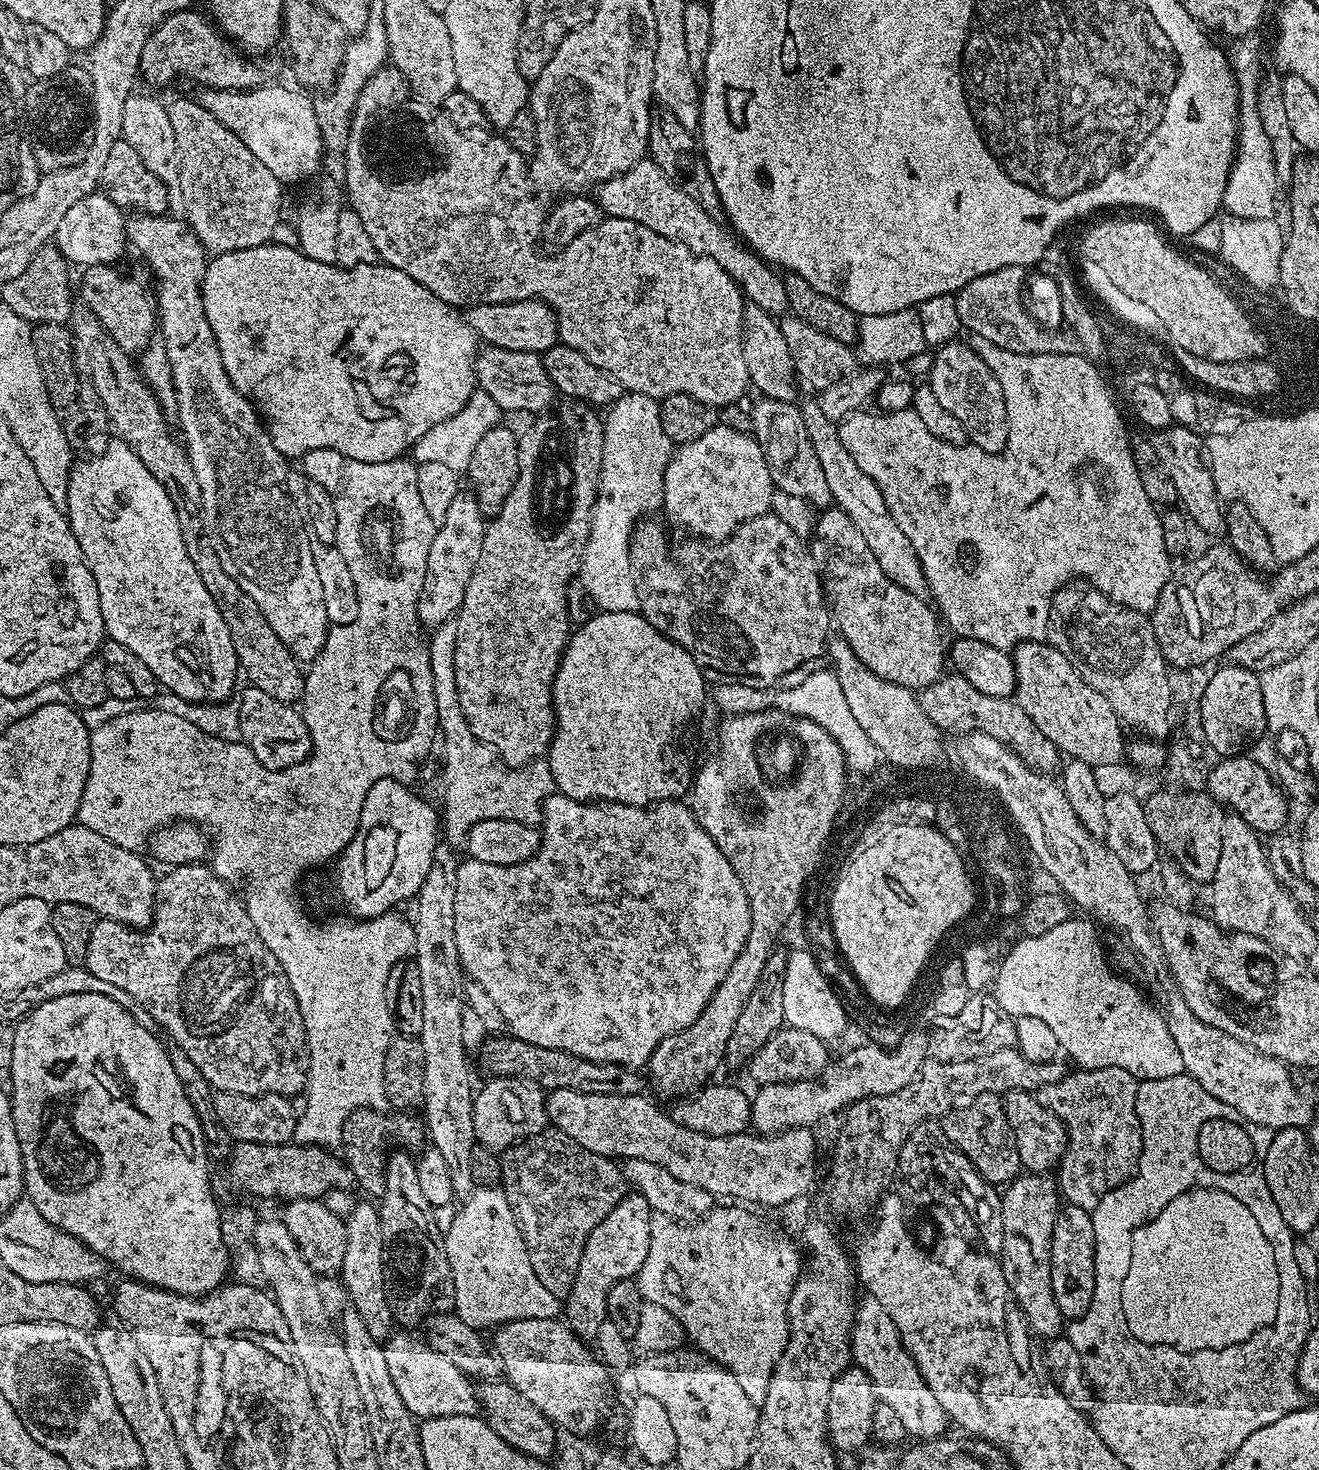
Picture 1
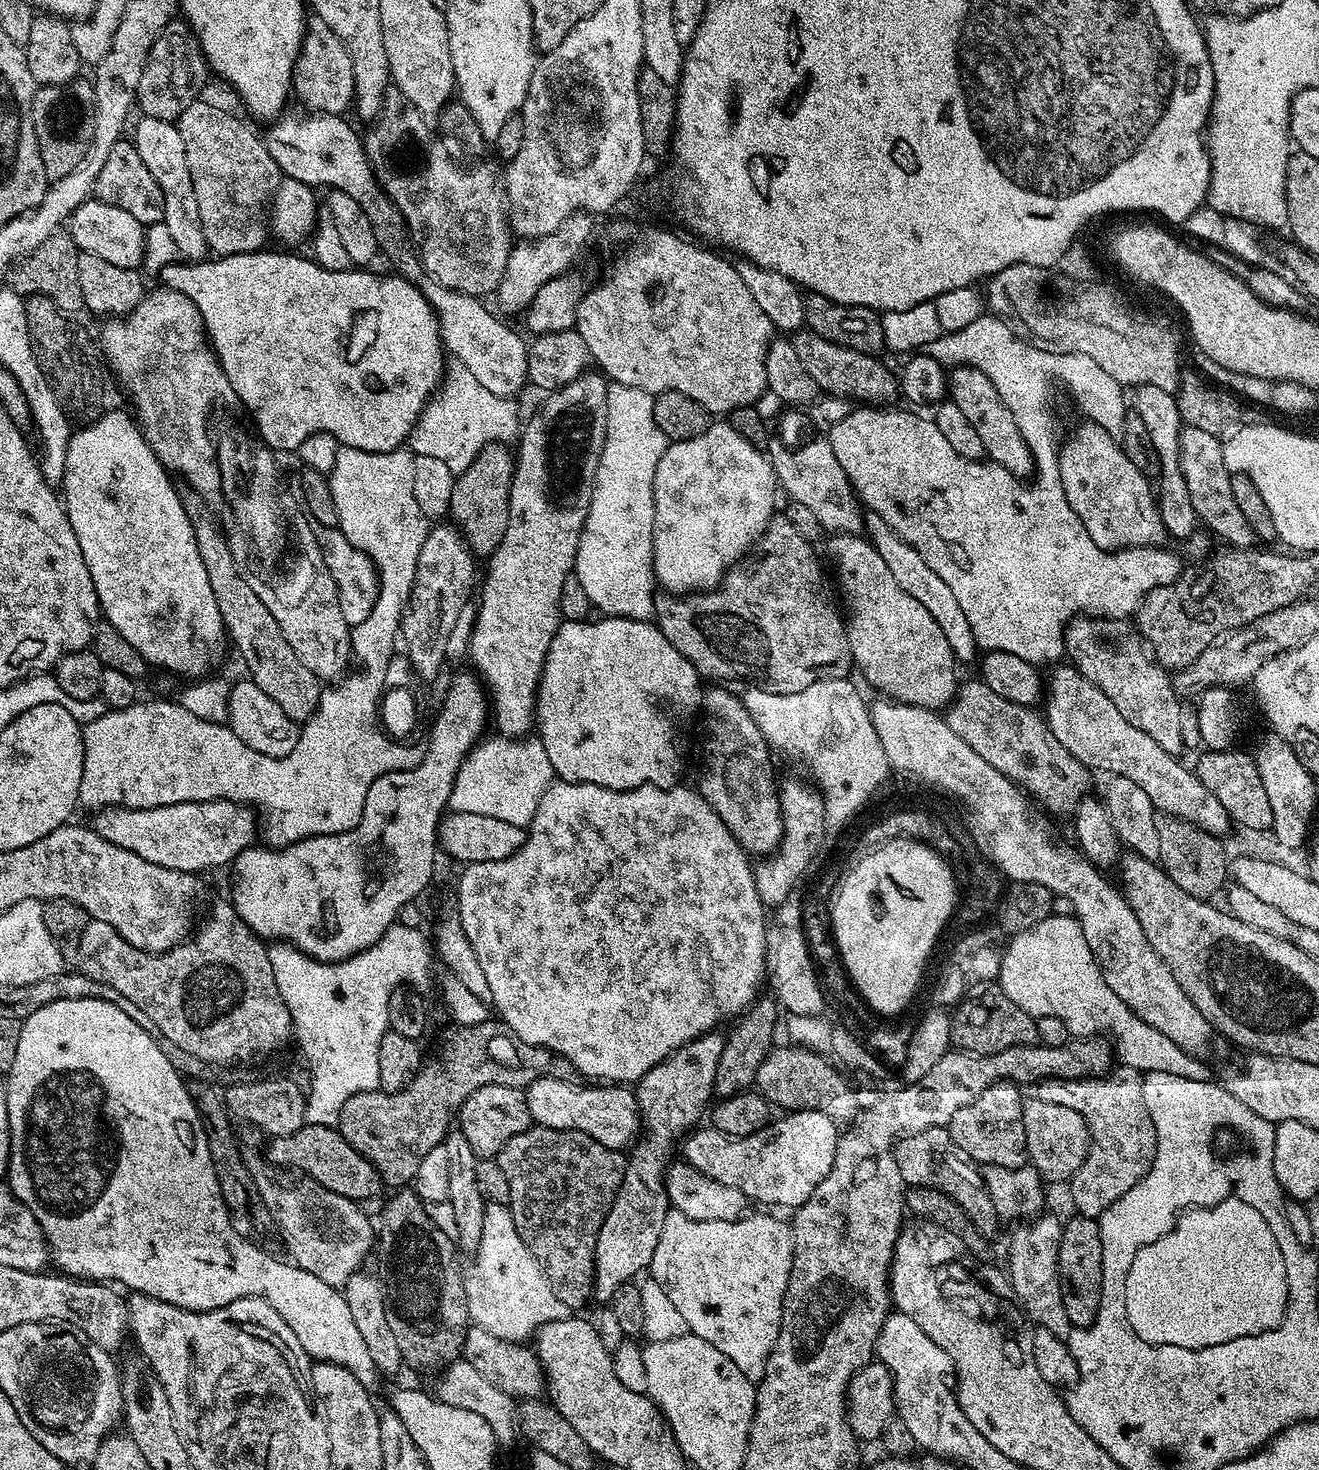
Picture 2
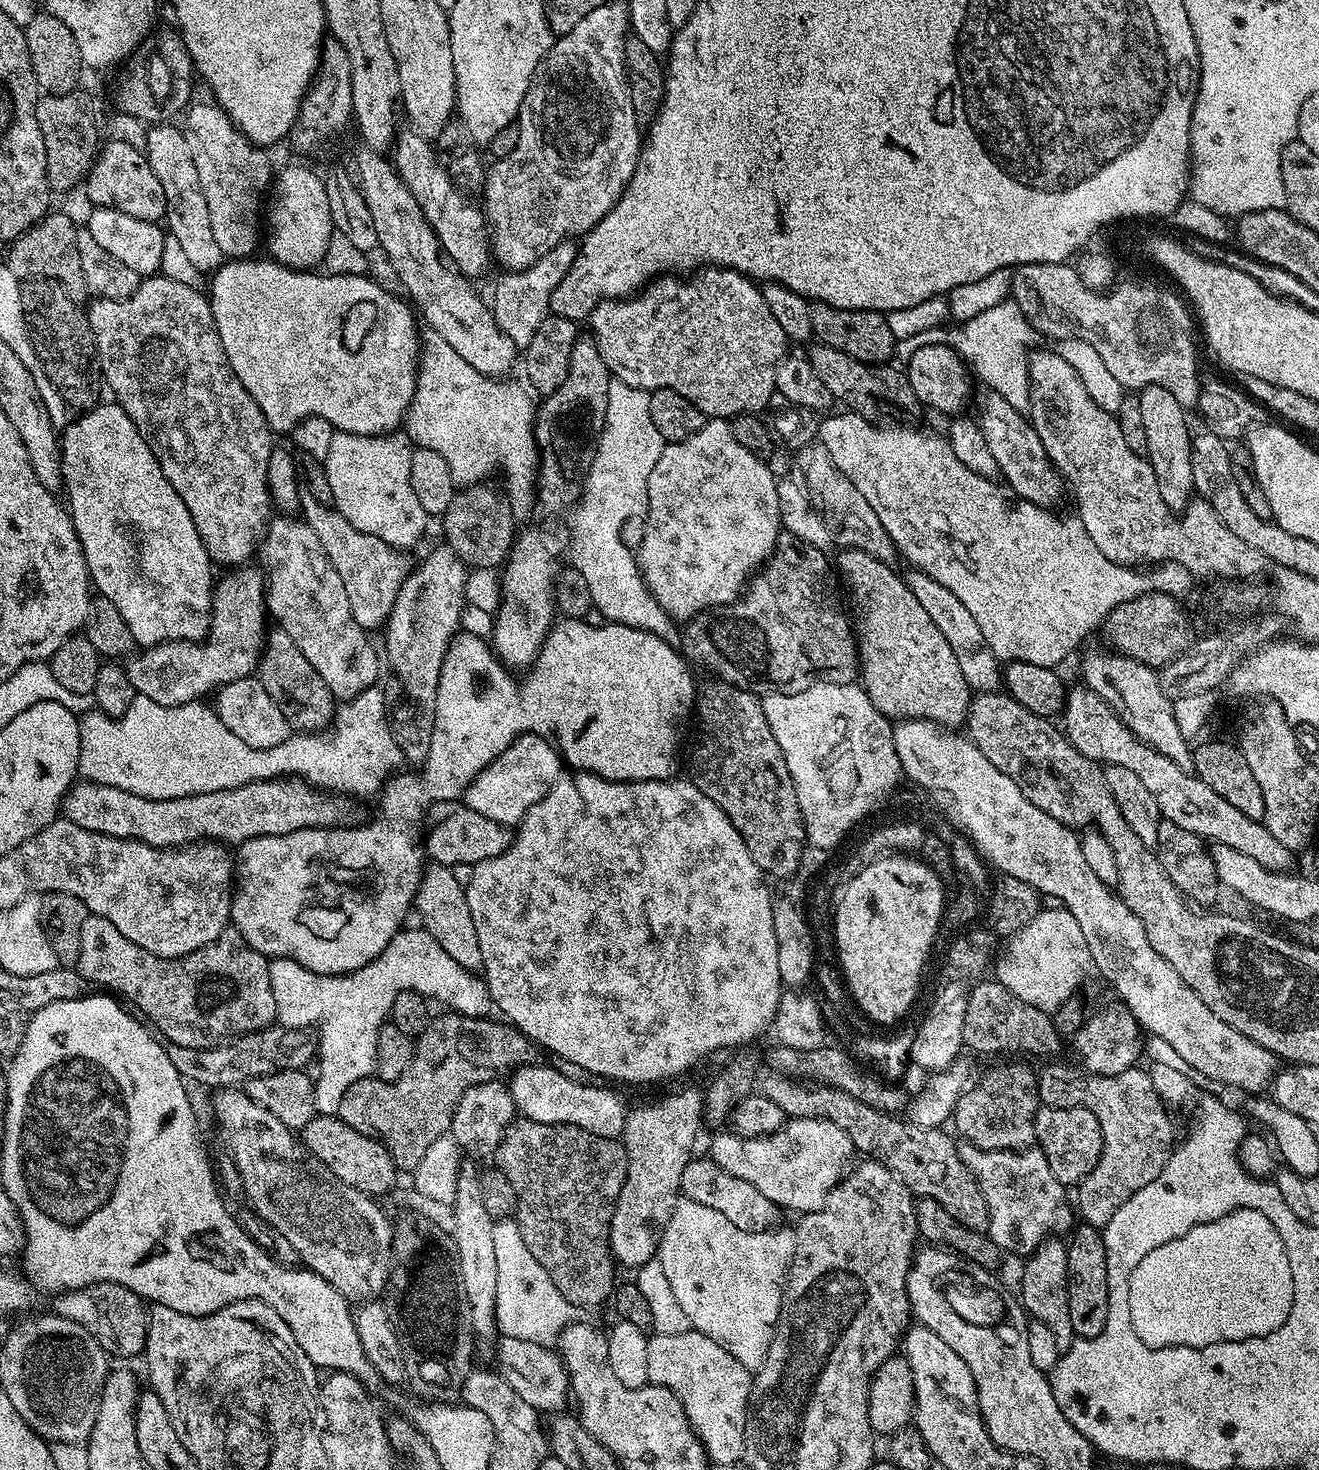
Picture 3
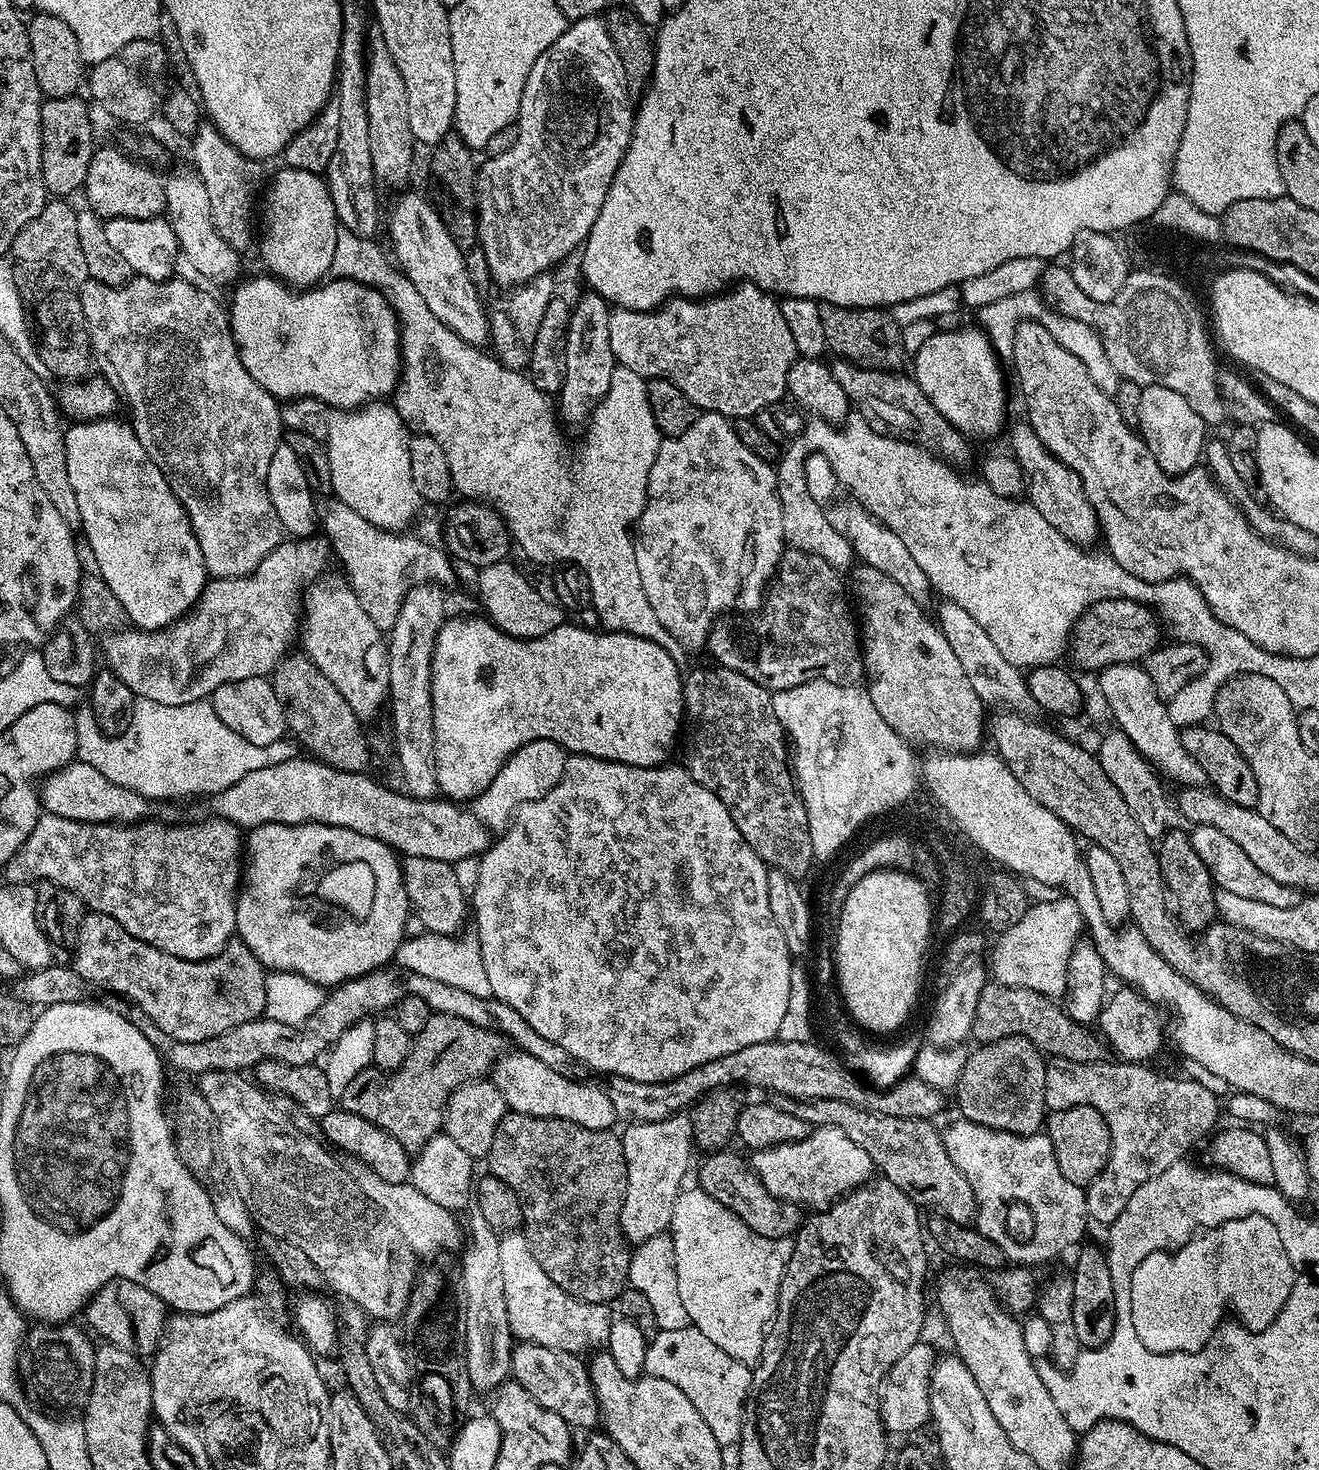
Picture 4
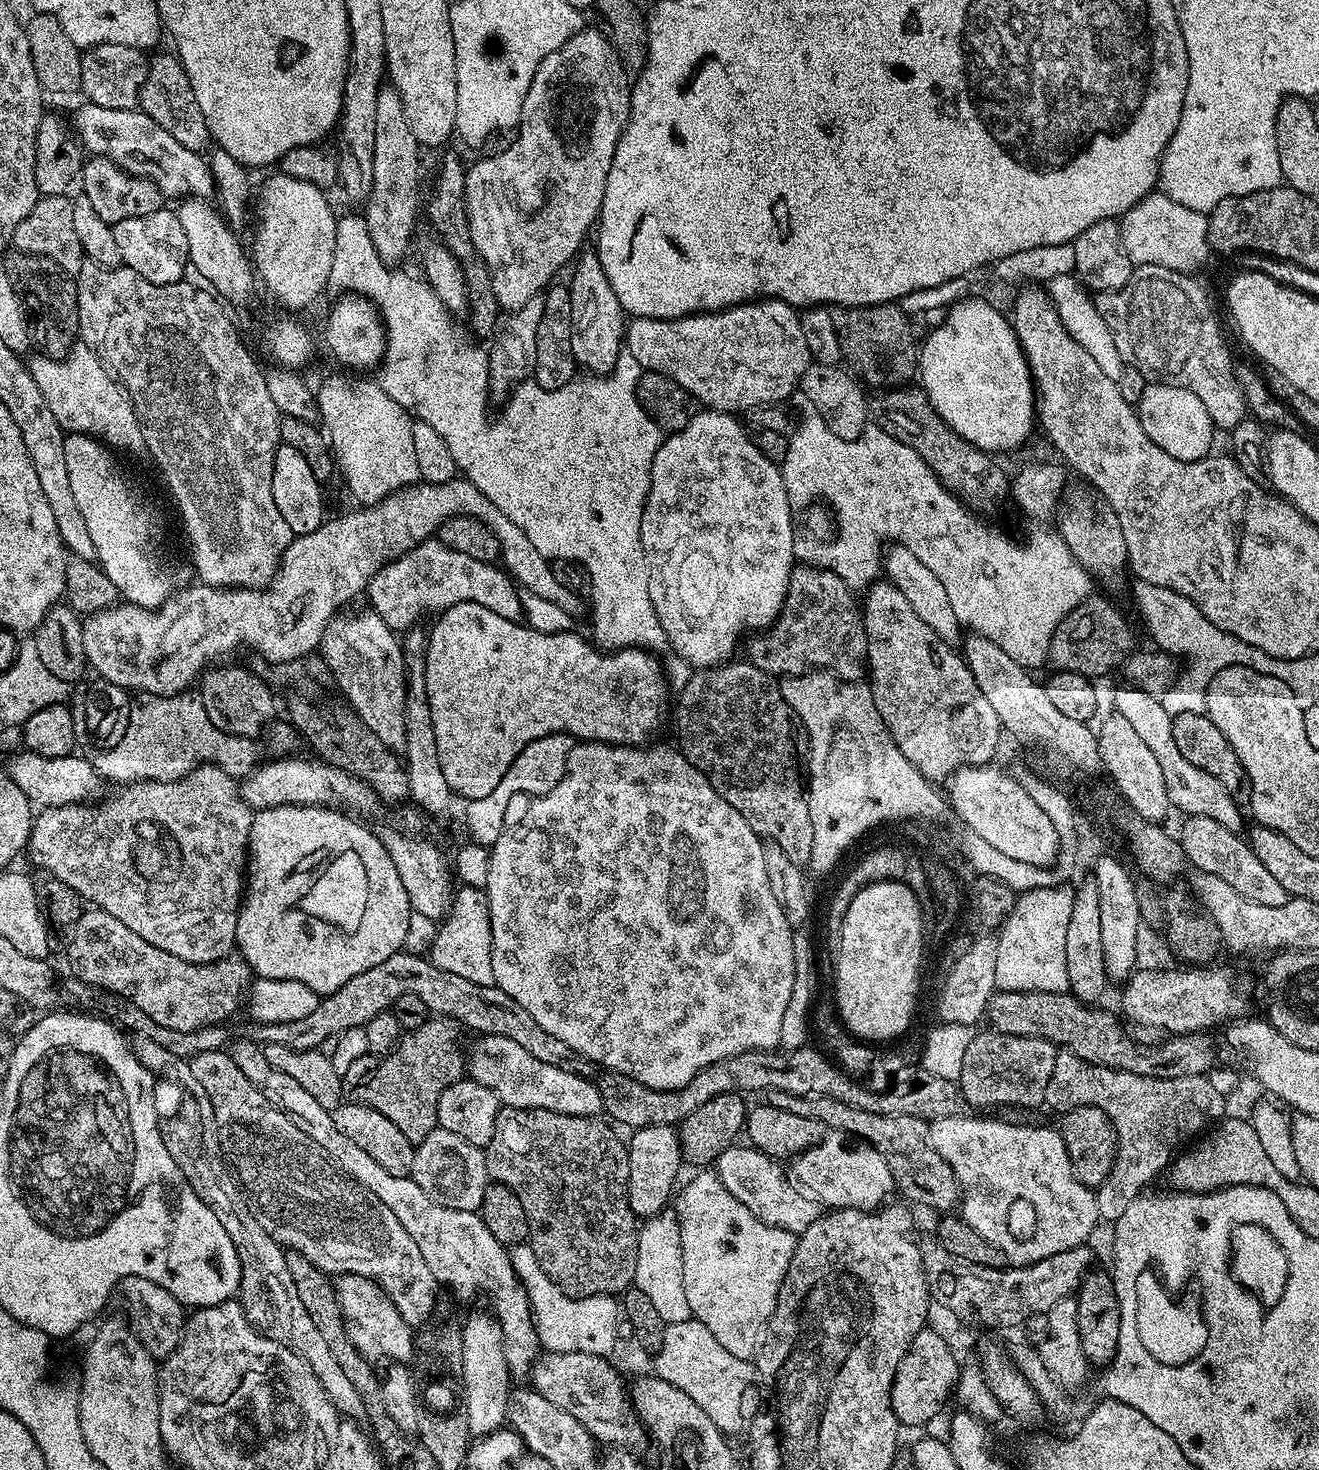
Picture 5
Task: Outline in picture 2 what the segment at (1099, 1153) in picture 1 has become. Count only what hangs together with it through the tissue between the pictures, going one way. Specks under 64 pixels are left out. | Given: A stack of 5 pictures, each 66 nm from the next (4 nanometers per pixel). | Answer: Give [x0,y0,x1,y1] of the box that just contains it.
[1035,1067,1156,1218]

